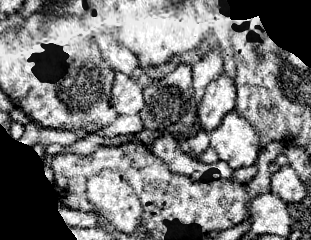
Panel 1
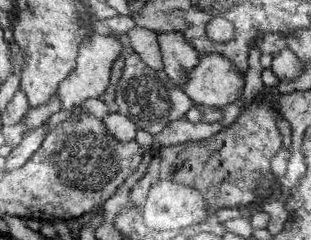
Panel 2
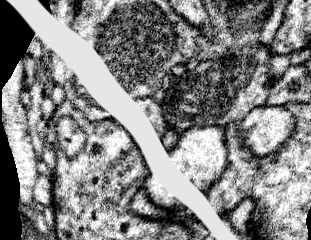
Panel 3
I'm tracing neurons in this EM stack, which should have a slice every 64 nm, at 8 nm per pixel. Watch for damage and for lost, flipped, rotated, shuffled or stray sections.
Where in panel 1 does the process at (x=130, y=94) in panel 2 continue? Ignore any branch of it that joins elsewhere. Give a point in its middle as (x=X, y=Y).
(x=168, y=104)

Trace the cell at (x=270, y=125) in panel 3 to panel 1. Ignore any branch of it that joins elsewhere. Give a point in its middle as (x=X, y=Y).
(x=219, y=99)

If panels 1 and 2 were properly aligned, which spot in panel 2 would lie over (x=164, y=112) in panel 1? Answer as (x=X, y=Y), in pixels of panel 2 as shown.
(x=151, y=109)

